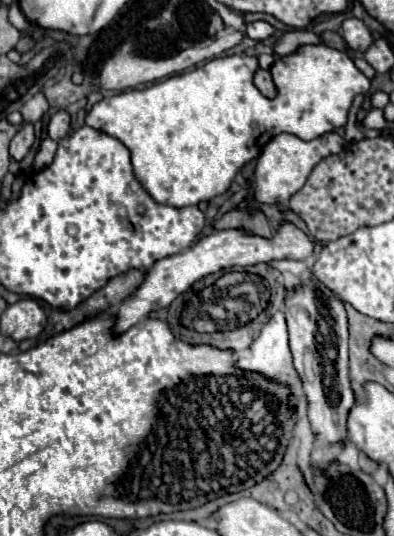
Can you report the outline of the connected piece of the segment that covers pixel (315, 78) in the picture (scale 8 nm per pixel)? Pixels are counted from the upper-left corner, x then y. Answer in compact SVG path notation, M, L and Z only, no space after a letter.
M324 44L304 46L294 54L276 56L270 68L278 90L278 96L274 100L264 98L252 84L254 72L256 58L252 56L242 54L216 58L200 68L164 78L146 88L126 90L110 98L102 98L88 112L86 124L118 138L130 150L136 178L144 184L144 188L158 204L182 208L224 194L232 184L236 172L248 160L256 158L272 136L288 132L302 140L314 140L322 134L332 132L334 128L344 126L354 96L370 90L370 80L354 66L352 58Z

